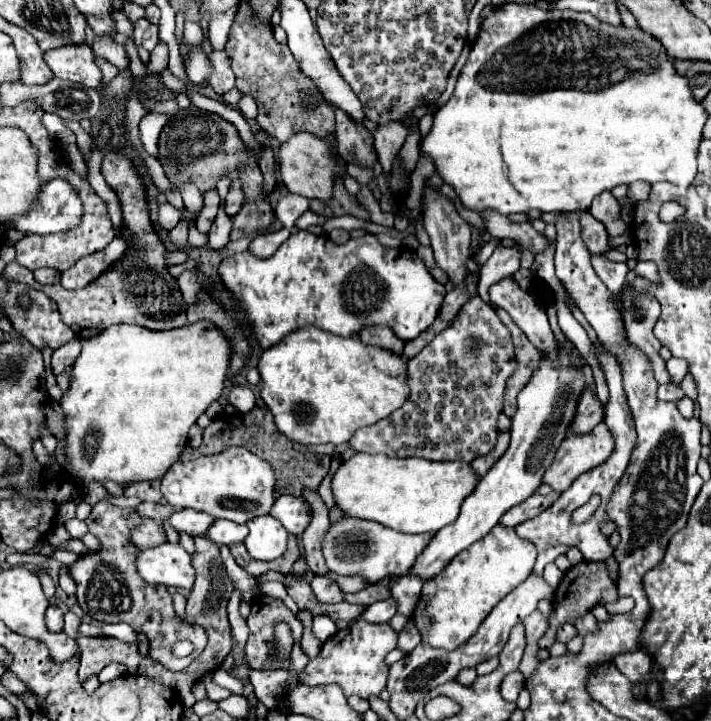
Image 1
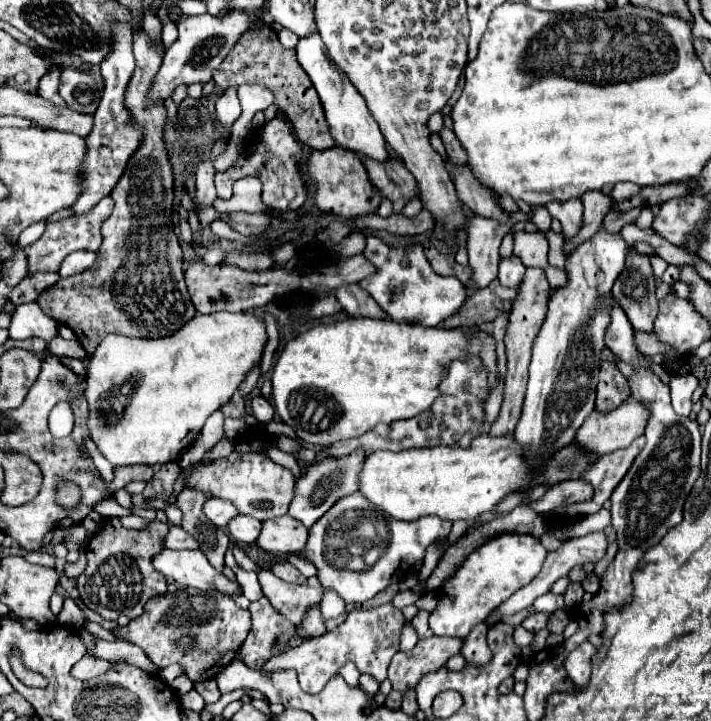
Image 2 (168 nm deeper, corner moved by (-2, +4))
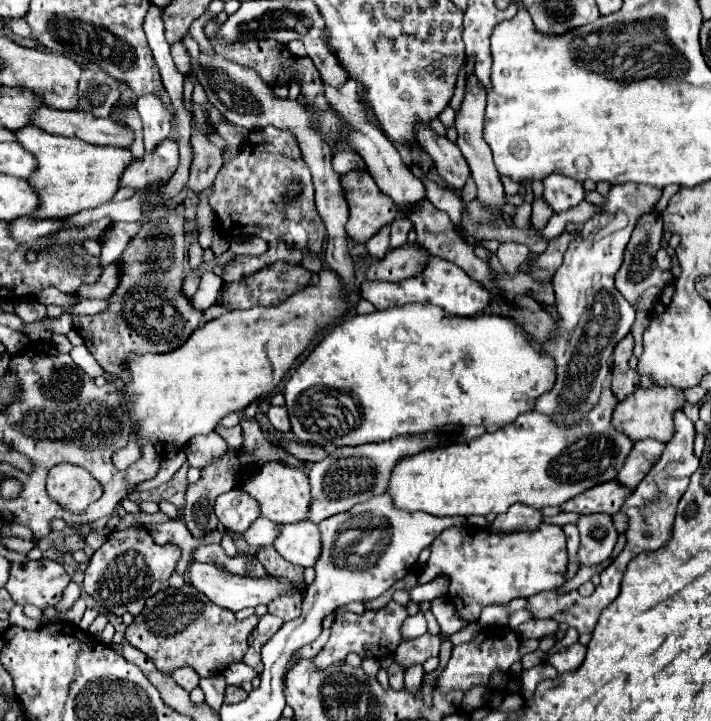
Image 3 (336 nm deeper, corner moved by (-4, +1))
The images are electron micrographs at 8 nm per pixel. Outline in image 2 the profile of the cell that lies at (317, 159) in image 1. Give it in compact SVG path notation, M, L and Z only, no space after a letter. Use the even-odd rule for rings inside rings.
M342 147L314 151L310 155L310 161L306 163L306 169L308 169L308 175L312 177L312 181L316 183L318 209L338 215L342 219L354 219L354 217L378 211L382 193L372 185L358 153L352 153L350 149L342 149Z

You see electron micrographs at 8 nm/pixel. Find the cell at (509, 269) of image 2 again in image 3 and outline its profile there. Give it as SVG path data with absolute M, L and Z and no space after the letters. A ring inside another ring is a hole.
M500 244L496 256L508 274L518 274L530 258L530 250L524 244Z

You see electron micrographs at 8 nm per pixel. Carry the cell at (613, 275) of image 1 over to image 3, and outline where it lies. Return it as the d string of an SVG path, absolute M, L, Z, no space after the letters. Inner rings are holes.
M616 184L606 196L602 212L590 218L564 254L564 262L554 274L556 318L550 338L540 344L540 352L556 362L556 382L534 402L534 412L554 420L560 428L580 424L598 404L602 384L610 374L612 350L630 332L636 310L616 290L614 274L622 266L626 244L630 242L638 216L650 212L662 190L644 184Z

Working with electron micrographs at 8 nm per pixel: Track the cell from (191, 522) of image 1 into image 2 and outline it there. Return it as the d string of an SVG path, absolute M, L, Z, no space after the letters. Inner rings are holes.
M216 497L206 501L204 513L216 527L228 527L228 521L232 521L232 517L240 515L240 511L230 501L220 501Z

